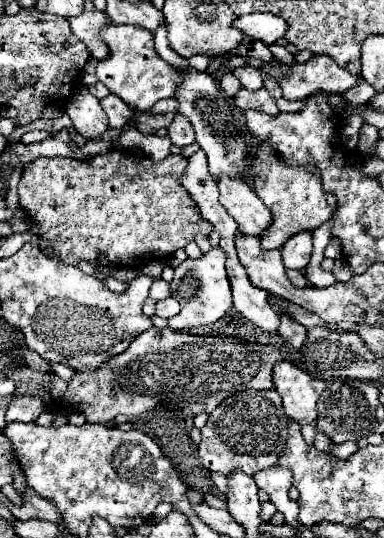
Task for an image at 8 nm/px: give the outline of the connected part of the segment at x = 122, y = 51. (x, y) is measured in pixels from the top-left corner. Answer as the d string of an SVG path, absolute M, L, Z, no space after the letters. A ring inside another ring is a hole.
M109 23L101 33L103 41L109 45L109 57L97 63L97 77L113 95L137 111L149 111L159 99L167 99L175 93L179 87L179 75L157 55L151 31L137 25Z

